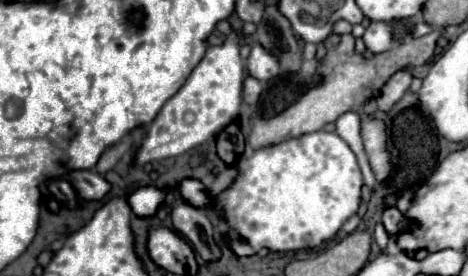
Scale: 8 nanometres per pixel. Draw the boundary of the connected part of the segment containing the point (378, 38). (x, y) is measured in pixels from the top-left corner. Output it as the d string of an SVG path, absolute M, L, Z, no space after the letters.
M372 22L366 28L362 40L364 40L364 44L368 46L370 52L386 52L394 44L390 26L386 22Z

